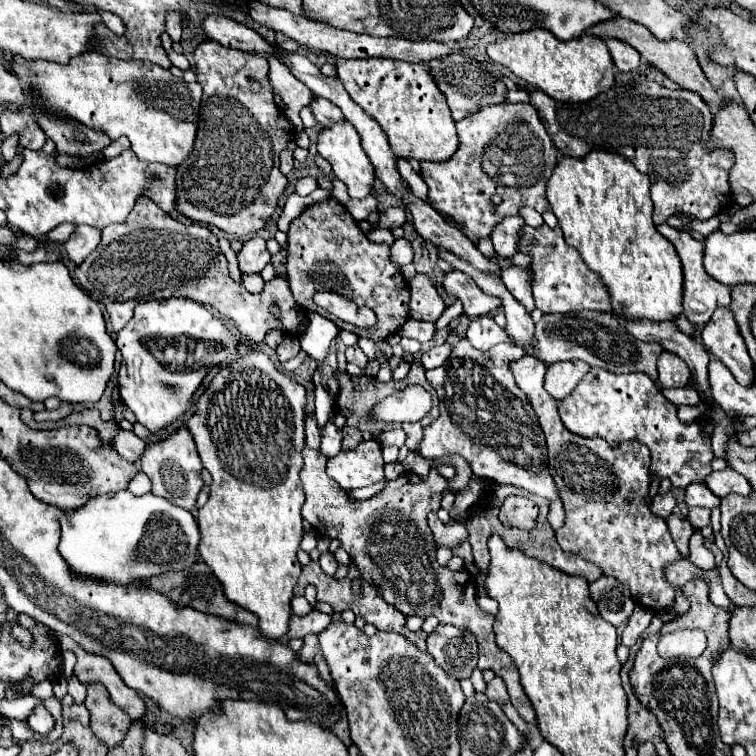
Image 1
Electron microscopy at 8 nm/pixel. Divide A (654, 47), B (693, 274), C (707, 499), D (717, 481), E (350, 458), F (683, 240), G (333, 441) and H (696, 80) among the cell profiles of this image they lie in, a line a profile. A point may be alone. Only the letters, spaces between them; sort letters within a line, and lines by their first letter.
A H
B F
C
D
E
G

